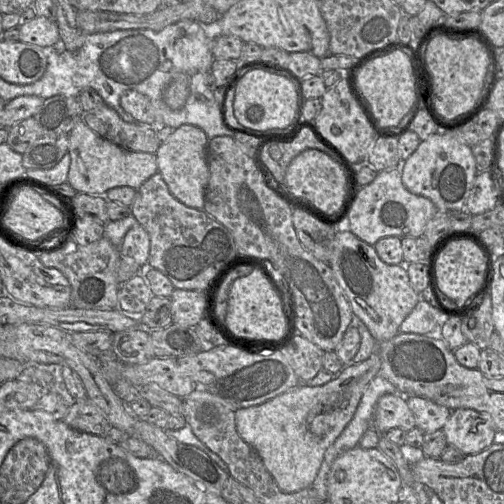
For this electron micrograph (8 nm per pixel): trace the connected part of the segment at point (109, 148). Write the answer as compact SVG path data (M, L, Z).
M83 118L68 135L71 163L67 182L77 192L105 195L108 190L117 186L138 189L158 172L156 153L124 149L95 133Z

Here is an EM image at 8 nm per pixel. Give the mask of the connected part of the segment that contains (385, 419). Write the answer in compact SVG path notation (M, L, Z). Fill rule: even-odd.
M394 393L379 398L373 416L373 428L379 433L383 434L392 428L409 431L415 427L415 417L405 396Z

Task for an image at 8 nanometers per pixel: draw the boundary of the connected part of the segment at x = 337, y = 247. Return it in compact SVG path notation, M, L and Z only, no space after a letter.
M346 227L336 231L332 242L332 254L329 265L350 303L354 317L367 327L377 343L385 342L397 335L400 325L421 299L420 294L410 284L405 264L386 264L379 258L373 245L359 239Z

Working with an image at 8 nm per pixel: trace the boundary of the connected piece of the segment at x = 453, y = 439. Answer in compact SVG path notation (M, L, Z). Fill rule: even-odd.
M470 408L452 410L442 430L448 445L465 455L477 454L490 447L497 431L489 414Z

